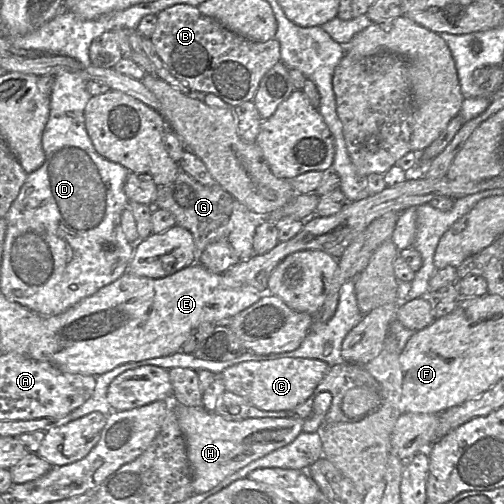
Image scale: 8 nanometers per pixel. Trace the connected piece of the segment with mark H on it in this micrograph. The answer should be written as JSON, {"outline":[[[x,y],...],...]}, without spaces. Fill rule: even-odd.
{"outline":[[[171,403],[184,435],[195,494],[207,492],[226,477],[265,455],[290,444],[301,433],[304,420],[297,417],[245,418],[229,421],[203,407]]]}

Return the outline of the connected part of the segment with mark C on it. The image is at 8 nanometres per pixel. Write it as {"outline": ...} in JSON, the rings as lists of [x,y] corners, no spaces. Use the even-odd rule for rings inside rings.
{"outline":[[[279,358],[270,361],[249,361],[232,365],[216,375],[224,384],[225,391],[246,399],[251,406],[265,411],[289,411],[302,405],[315,391],[328,372],[329,366],[322,360],[306,358]]]}

